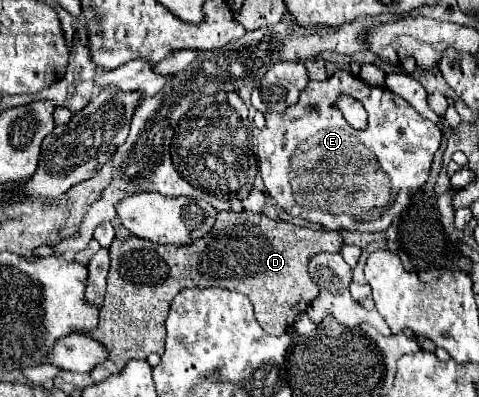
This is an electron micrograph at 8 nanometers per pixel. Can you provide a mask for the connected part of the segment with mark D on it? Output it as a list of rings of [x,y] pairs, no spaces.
[[[220,211],[216,217],[214,227],[206,237],[200,237],[198,241],[190,245],[158,245],[152,241],[142,241],[134,237],[126,227],[116,227],[116,237],[110,247],[110,271],[108,271],[108,287],[104,295],[104,303],[100,309],[100,321],[98,327],[90,337],[102,341],[108,345],[110,359],[106,365],[98,365],[94,373],[94,381],[104,381],[110,375],[122,371],[126,367],[126,361],[132,359],[146,359],[150,353],[164,353],[164,337],[166,337],[166,317],[172,299],[178,291],[186,287],[224,287],[244,293],[256,313],[256,319],[260,327],[270,335],[282,335],[286,329],[294,325],[294,319],[308,309],[308,305],[318,297],[318,287],[308,275],[308,259],[316,253],[328,251],[336,253],[342,245],[342,237],[338,231],[314,231],[306,227],[298,227],[292,223],[286,223],[282,219],[270,219],[262,213],[252,211]]]

